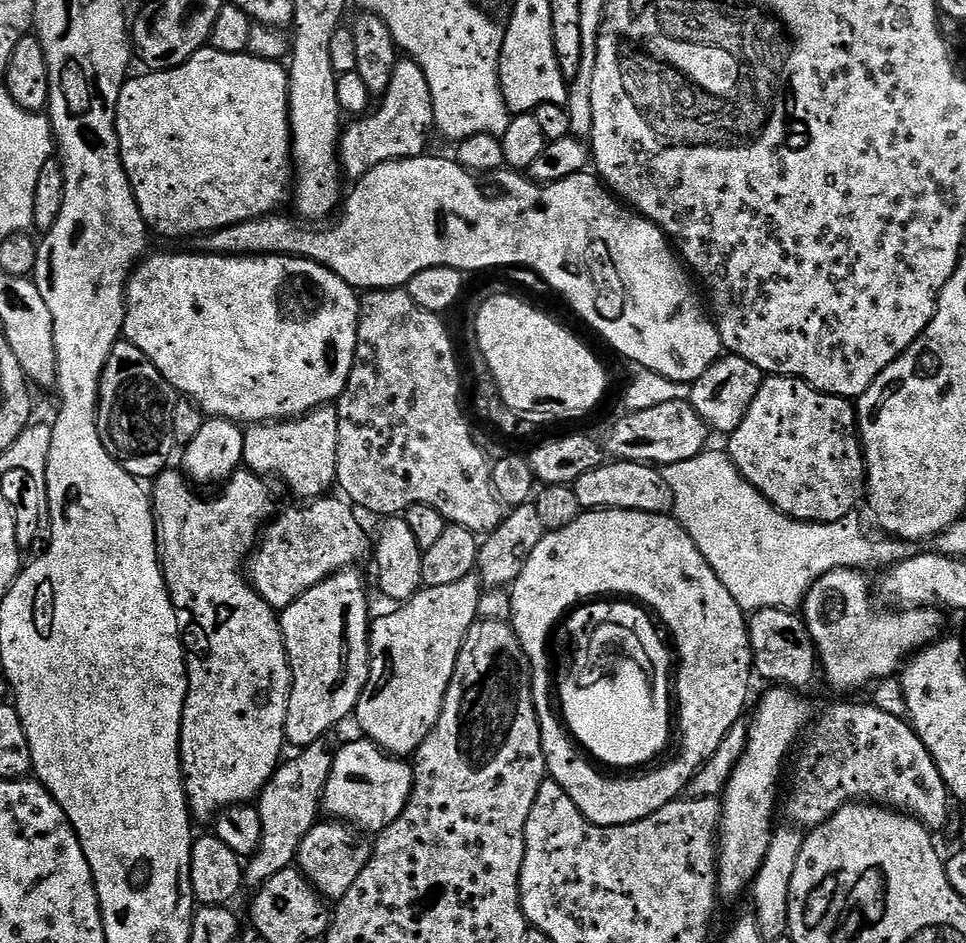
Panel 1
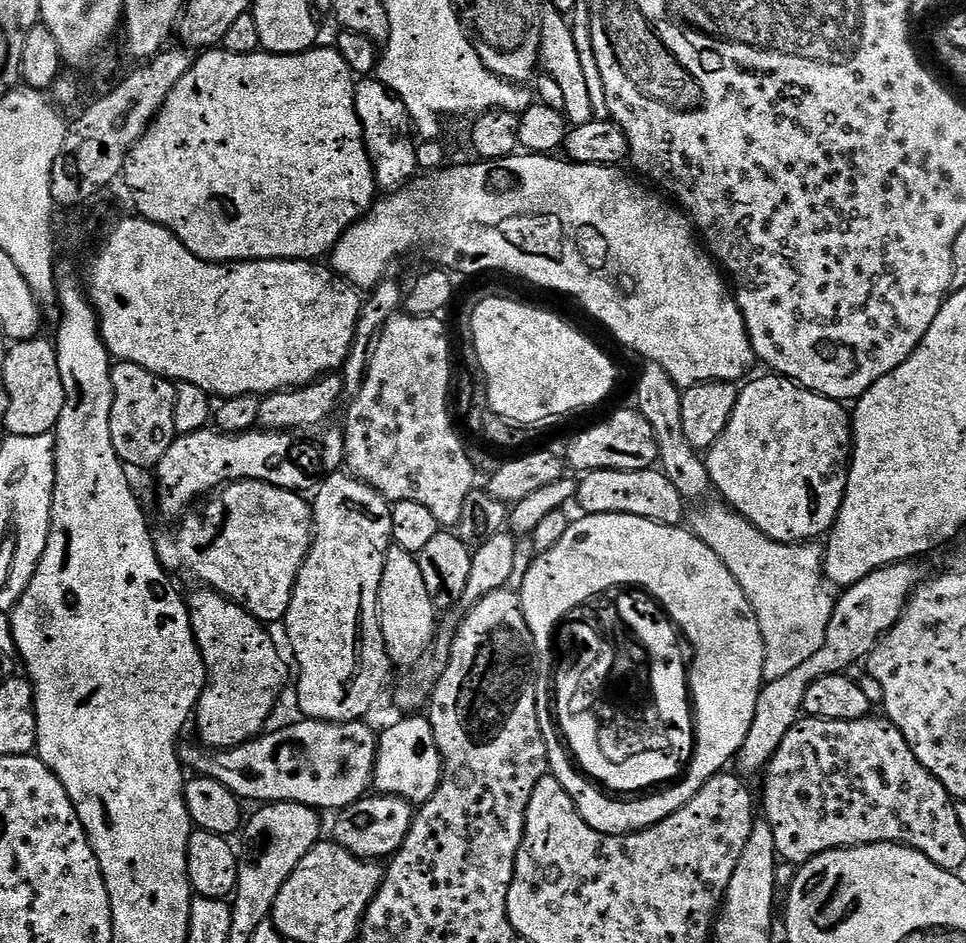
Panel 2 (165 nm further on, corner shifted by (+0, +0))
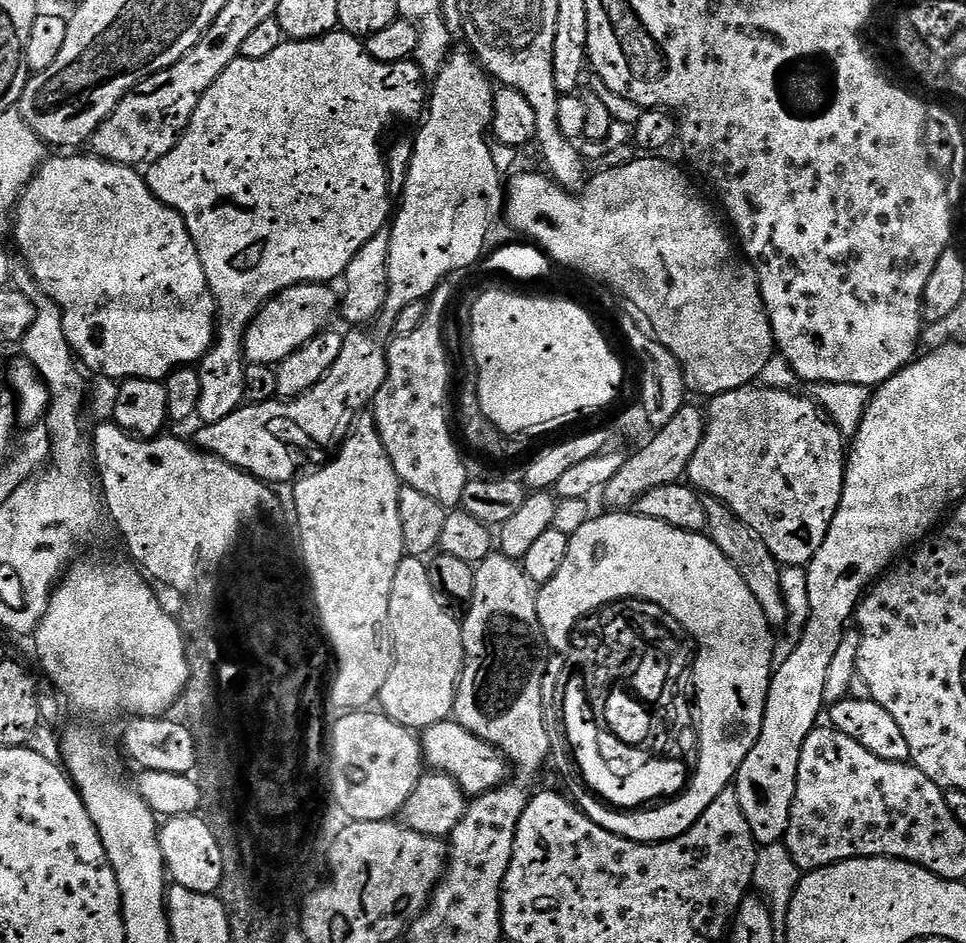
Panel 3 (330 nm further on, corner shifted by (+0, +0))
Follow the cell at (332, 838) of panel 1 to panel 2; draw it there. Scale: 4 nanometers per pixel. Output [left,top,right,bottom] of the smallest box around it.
[331,794,413,862]

